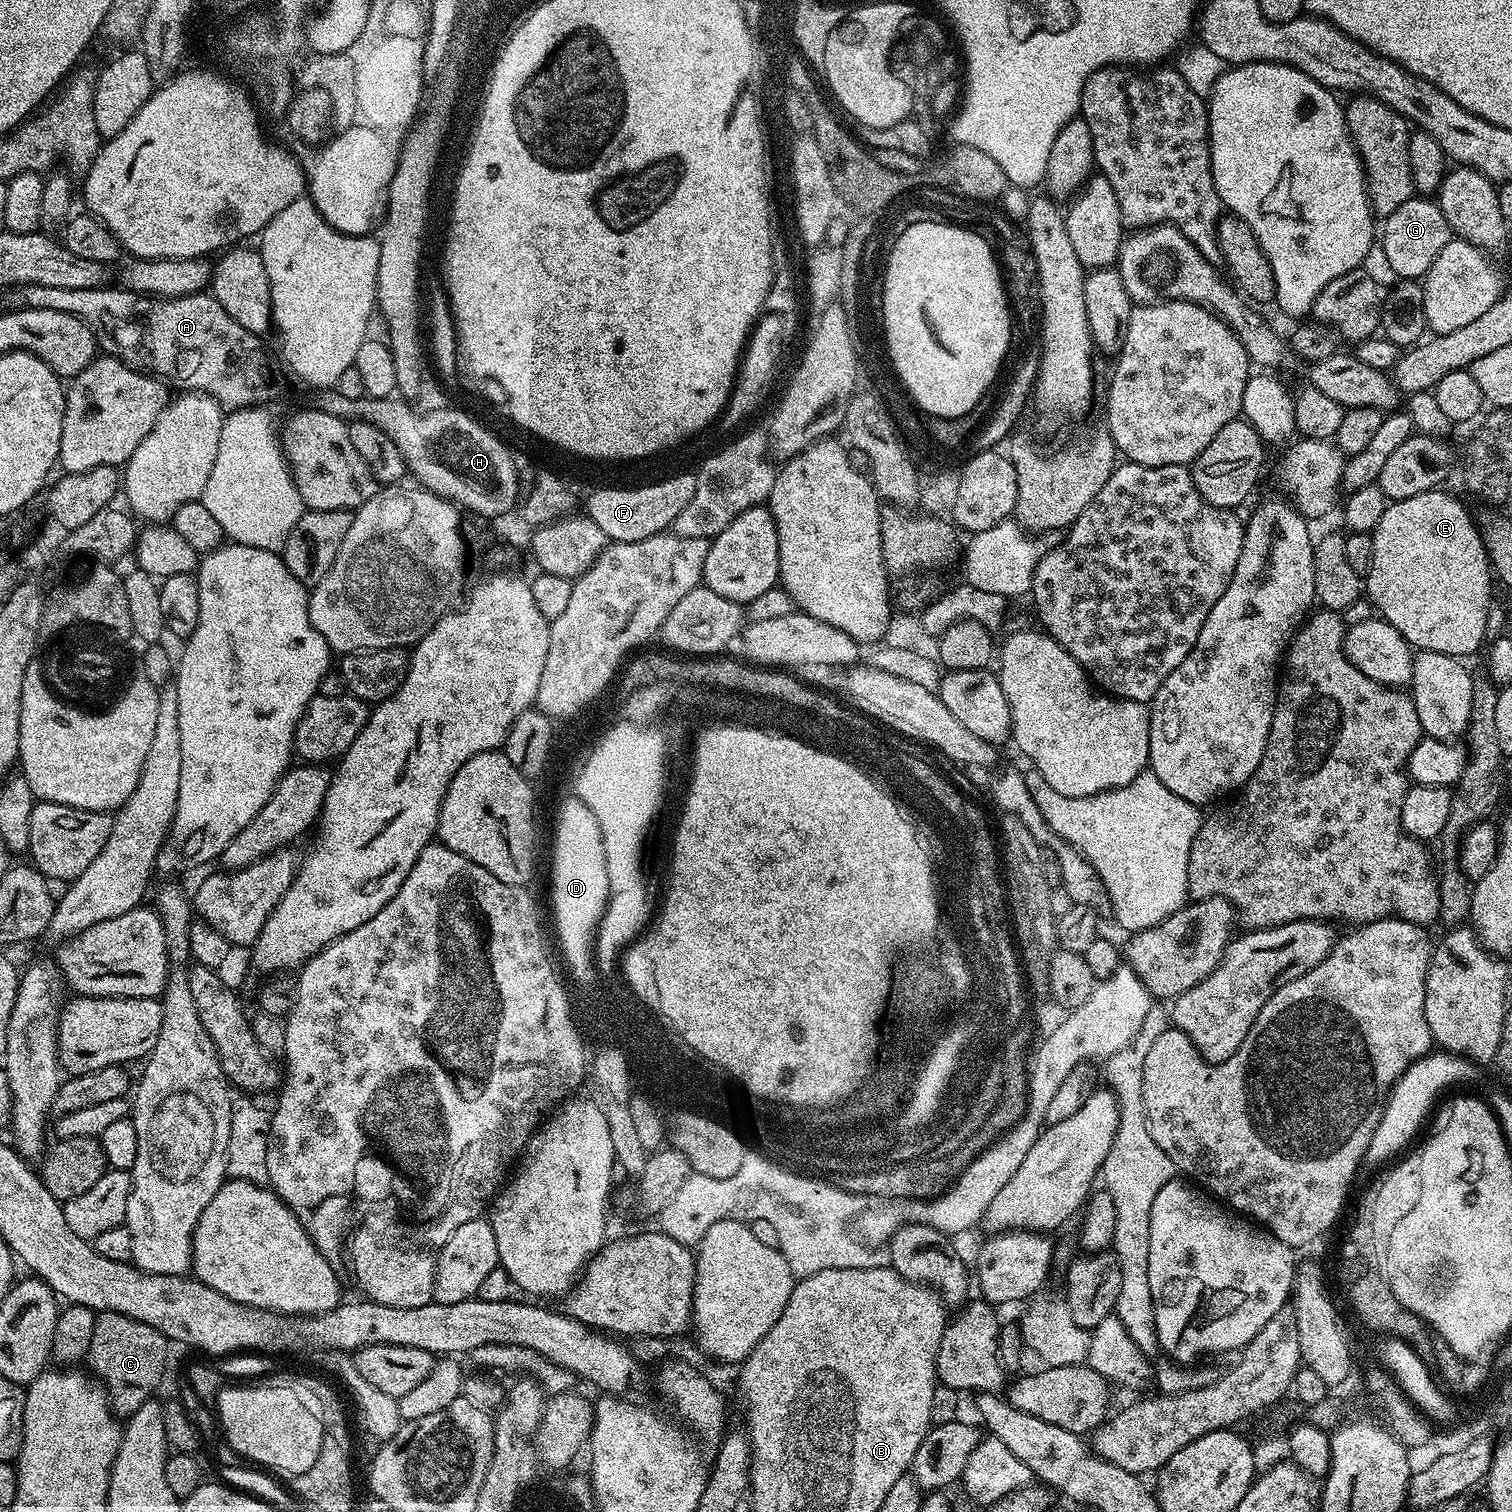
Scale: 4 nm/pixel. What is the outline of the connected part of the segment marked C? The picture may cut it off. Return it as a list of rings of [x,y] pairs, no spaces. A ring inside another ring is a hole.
[[[99,1313],[94,1322],[94,1338],[90,1338],[90,1350],[86,1364],[96,1371],[95,1379],[102,1382],[112,1405],[112,1415],[117,1418],[133,1416],[146,1401],[153,1399],[156,1387],[164,1376],[168,1364],[168,1337],[159,1328],[146,1322],[138,1322],[126,1314]]]

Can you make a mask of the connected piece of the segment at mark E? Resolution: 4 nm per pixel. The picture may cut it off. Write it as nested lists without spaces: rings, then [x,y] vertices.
[[[1444,491],[1423,492],[1414,494],[1414,498],[1389,503],[1382,514],[1382,522],[1370,533],[1372,561],[1366,573],[1366,596],[1372,599],[1382,619],[1394,626],[1413,649],[1465,658],[1478,651],[1480,643],[1482,648],[1488,636],[1488,608],[1494,602],[1494,573],[1477,521],[1472,521],[1462,501]]]

